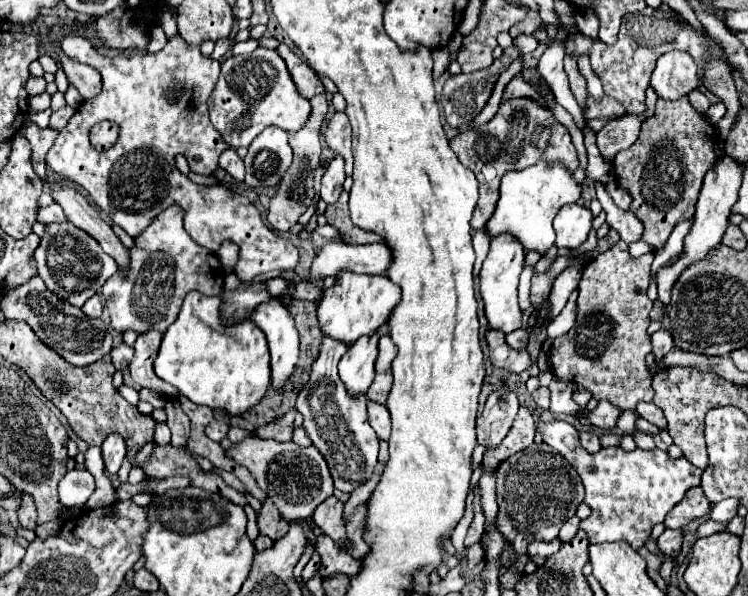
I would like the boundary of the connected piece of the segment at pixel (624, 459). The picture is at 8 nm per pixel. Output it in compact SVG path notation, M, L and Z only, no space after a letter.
M539 422L537 430L543 434L543 442L549 442L549 446L561 452L583 480L585 502L593 512L581 522L581 530L587 532L591 544L627 542L633 550L639 550L649 538L651 528L665 520L667 512L683 500L691 486L699 486L701 482L701 468L693 466L685 456L675 460L659 448L625 452L621 446L587 454L577 442L579 432L567 422Z

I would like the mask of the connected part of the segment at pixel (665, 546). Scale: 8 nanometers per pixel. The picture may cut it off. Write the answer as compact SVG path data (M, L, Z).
M667 528L659 538L657 538L657 546L663 554L675 558L681 550L681 542L683 542L683 532L681 530L671 530Z

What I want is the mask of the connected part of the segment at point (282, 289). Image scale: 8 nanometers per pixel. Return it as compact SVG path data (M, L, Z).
M271 278L271 280L265 282L265 286L267 286L267 292L269 292L271 296L281 296L281 298L287 298L287 296L289 296L289 292L287 292L287 282L285 282L283 278Z

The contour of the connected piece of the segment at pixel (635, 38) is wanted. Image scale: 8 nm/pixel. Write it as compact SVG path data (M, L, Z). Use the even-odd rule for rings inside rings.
M669 10L665 18L655 18L647 14L625 14L621 22L619 38L611 46L599 42L599 38L583 36L581 32L577 32L577 36L567 36L565 40L565 54L573 58L581 58L587 54L591 60L593 72L603 82L605 94L617 100L621 106L625 106L627 114L641 114L645 110L645 90L647 90L653 66L657 58L669 50L683 50L683 52L689 50L693 60L701 64L701 82L705 80L705 64L709 58L717 58L729 64L725 50L707 34L707 30L695 30L693 26L683 22L681 16L677 14L671 16Z

